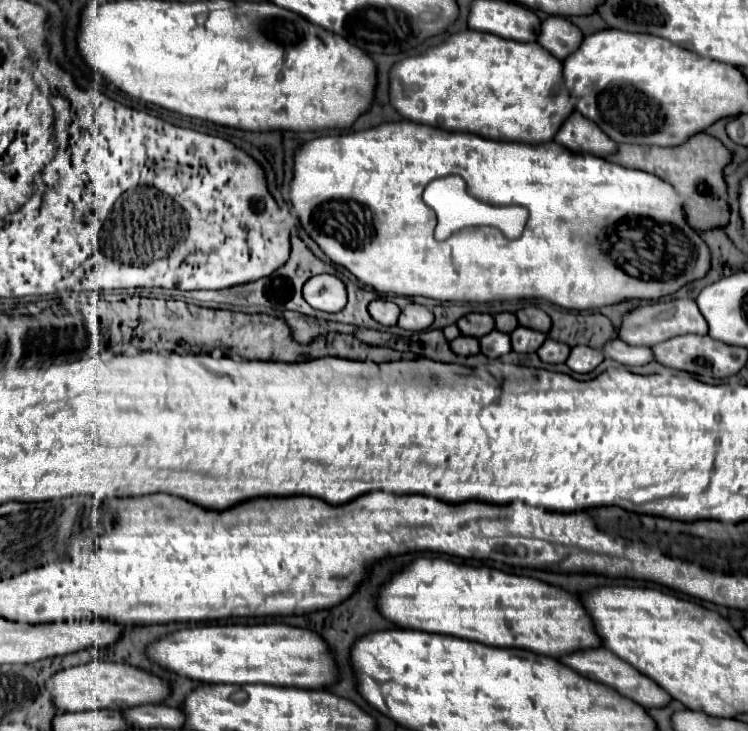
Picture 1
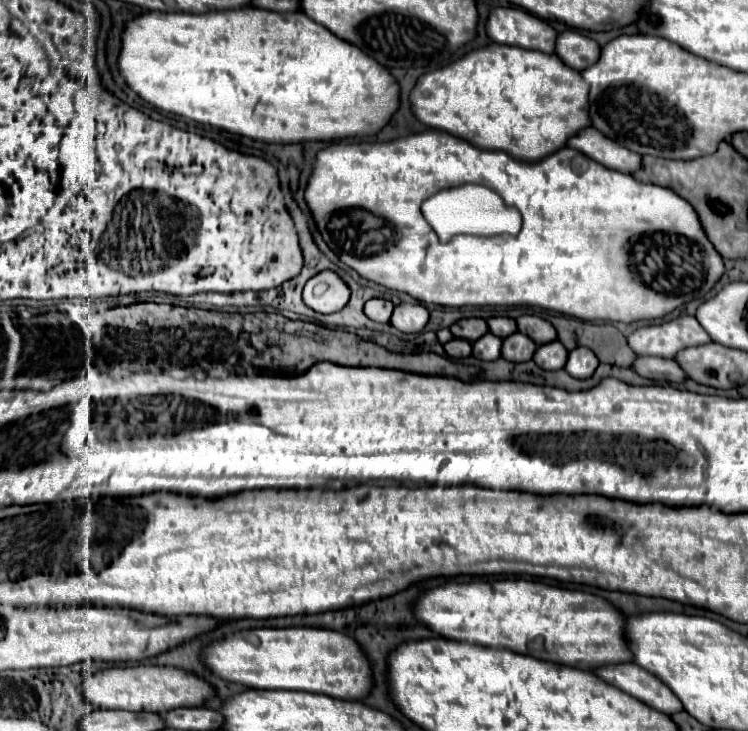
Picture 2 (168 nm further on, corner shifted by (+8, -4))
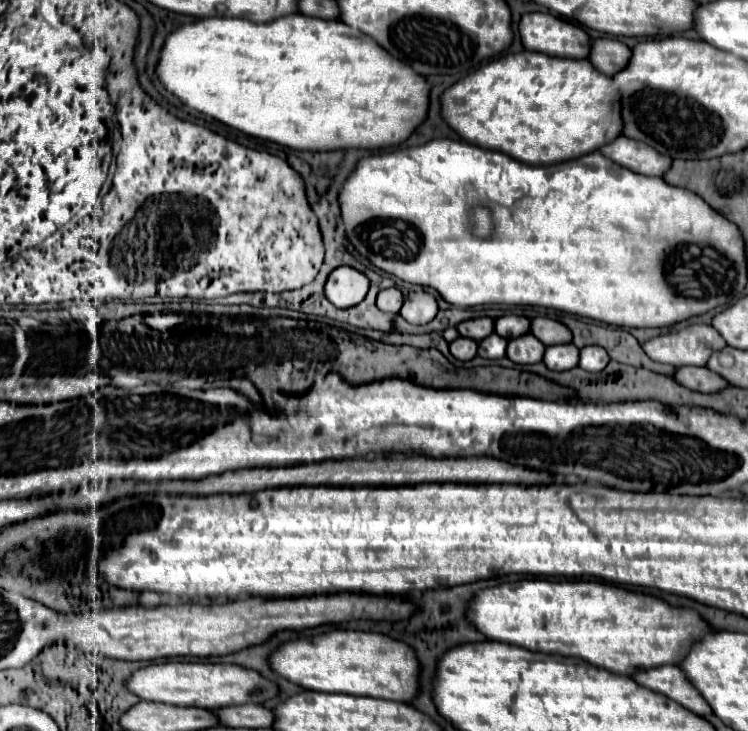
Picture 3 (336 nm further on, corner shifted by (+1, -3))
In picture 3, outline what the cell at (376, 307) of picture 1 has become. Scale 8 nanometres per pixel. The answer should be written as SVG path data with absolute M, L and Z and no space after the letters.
M390 287L390 289L384 289L378 293L378 307L382 311L388 311L388 313L398 313L400 307L402 307L402 293L396 289L396 287Z

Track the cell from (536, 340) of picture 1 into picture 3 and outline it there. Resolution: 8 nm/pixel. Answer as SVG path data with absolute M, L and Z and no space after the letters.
M526 333L522 337L508 341L506 357L514 363L528 365L528 363L540 363L544 357L544 351L546 351L546 347L532 333Z

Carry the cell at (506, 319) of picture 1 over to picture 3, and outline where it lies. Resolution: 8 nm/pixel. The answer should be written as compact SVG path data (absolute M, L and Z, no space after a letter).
M504 315L494 321L494 331L504 339L516 339L530 331L530 319L518 315Z

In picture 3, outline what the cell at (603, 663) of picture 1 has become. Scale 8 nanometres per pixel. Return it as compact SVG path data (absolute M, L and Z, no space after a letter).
M662 665L662 667L650 669L650 671L640 671L632 677L636 683L670 697L672 701L680 703L682 707L690 709L696 715L712 713L708 703L704 703L700 691L696 691L696 687L692 687L692 683L688 683L688 679L684 679L684 673L676 665Z

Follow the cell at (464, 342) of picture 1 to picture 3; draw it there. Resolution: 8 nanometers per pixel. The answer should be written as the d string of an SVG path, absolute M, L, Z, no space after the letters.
M458 337L456 341L450 343L450 353L452 353L456 359L460 359L460 361L470 361L470 359L474 359L474 357L476 357L476 349L478 349L476 341L466 339L466 337Z

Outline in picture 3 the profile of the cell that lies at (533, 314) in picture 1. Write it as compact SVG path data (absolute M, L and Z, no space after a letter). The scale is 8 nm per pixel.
M536 317L532 321L530 333L536 335L546 347L572 341L572 331L566 325L562 325L560 321L554 321L554 319L548 319L548 317Z

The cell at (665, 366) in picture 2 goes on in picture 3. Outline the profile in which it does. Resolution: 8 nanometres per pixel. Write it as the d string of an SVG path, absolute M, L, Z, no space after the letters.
M680 367L676 373L676 381L700 393L718 393L730 385L724 377L712 373L706 367Z

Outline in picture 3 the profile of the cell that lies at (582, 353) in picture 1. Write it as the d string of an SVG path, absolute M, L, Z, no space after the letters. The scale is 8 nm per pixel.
M598 345L580 349L580 363L578 363L578 365L580 365L584 371L598 373L598 371L602 371L602 369L608 365L608 361L610 361L608 353L606 353L602 347L598 347Z

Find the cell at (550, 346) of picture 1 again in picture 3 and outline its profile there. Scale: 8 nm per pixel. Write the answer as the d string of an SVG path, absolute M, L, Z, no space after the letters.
M572 343L546 347L546 353L544 353L544 363L552 371L568 371L568 369L574 369L578 365L578 359L580 359L580 351Z

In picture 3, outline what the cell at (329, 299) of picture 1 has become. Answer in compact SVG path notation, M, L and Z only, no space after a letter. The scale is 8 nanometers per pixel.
M342 265L334 269L326 281L326 297L330 303L334 303L340 309L348 309L352 305L358 305L370 287L370 279L360 273L354 267Z

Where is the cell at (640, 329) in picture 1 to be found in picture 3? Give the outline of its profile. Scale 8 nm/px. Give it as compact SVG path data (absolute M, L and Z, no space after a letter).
M692 325L688 329L680 329L676 333L658 335L650 341L646 341L644 351L652 361L684 367L684 365L696 365L706 367L710 355L714 351L722 351L726 347L726 341L722 335L714 331L714 327L708 325Z

